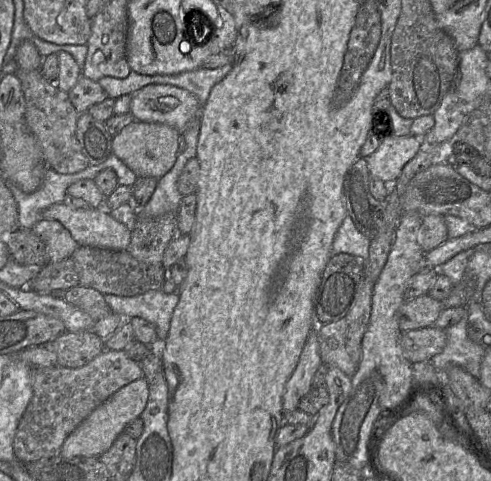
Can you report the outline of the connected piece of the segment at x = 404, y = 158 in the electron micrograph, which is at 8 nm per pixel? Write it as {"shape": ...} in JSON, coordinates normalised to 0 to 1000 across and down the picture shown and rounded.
{"shape":[[[790,262],[774,277],[772,304],[745,328],[752,360],[796,385],[817,364],[821,347],[855,312],[859,285],[829,281],[802,285],[790,277]]]}

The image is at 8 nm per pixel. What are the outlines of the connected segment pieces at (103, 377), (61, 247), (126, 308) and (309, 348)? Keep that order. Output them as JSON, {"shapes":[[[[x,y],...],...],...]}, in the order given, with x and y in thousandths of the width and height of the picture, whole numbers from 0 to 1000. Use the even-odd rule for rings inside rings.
{"shapes":[[[[212,726],[165,765],[124,761],[65,767],[67,825],[53,848],[29,911],[33,952],[45,963],[120,948],[134,911],[208,838],[263,796],[293,784],[285,757],[265,746],[253,728]]],[[[84,457],[63,476],[90,505],[98,547],[143,536],[161,514],[141,480],[116,457]]],[[[305,603],[271,617],[214,611],[212,622],[228,651],[255,663],[283,659],[310,672],[320,688],[326,726],[342,699],[350,655],[365,628],[365,609],[338,611],[328,603]]],[[[646,682],[629,694],[609,753],[580,800],[576,861],[607,850],[609,836],[635,807],[637,784],[656,757]]]]}

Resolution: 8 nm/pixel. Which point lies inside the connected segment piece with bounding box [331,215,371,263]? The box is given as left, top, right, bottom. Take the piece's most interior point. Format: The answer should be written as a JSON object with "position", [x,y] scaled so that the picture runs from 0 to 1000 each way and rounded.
{"position":[709,497]}

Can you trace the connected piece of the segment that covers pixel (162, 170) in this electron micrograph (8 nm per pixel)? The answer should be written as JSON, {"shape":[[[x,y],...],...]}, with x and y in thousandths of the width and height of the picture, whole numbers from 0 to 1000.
{"shape":[[[273,249],[230,283],[228,312],[281,368],[314,368],[324,374],[354,343],[365,293],[367,277],[352,264]]]}

